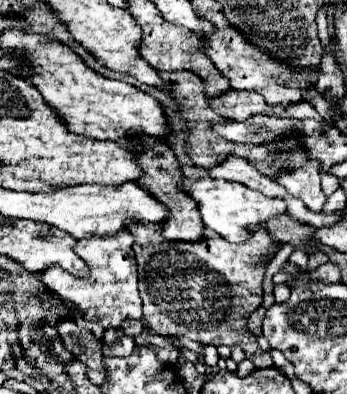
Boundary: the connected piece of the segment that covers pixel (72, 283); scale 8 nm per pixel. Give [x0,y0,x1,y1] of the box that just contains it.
[42,230,142,328]

